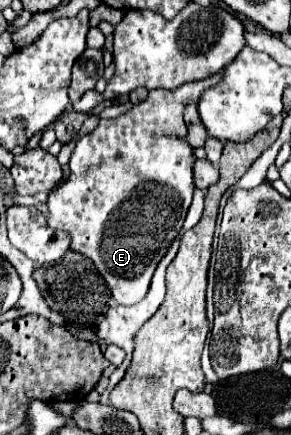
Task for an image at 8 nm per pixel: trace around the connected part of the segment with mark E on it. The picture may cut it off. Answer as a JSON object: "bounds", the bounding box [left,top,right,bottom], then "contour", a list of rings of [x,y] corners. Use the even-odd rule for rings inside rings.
{"bounds":[47,73,221,305],"contour":[[[219,73],[219,75],[213,75],[211,79],[203,79],[203,81],[195,81],[195,83],[185,83],[185,85],[181,85],[181,87],[175,89],[175,91],[153,89],[153,91],[149,91],[149,97],[147,97],[143,103],[131,107],[127,113],[119,115],[117,119],[101,119],[99,125],[97,125],[97,129],[95,129],[93,133],[89,133],[89,135],[85,135],[85,137],[81,137],[81,139],[77,141],[77,147],[75,147],[73,157],[71,157],[71,163],[69,163],[69,167],[71,167],[69,179],[61,181],[61,183],[49,193],[49,205],[47,205],[47,209],[49,209],[49,219],[47,219],[47,225],[53,227],[53,229],[61,229],[61,231],[65,231],[65,233],[71,235],[71,249],[77,251],[77,253],[83,253],[85,257],[89,257],[89,259],[95,263],[97,271],[101,273],[101,277],[105,279],[105,283],[107,283],[107,287],[109,287],[109,291],[111,291],[111,297],[113,297],[119,305],[133,305],[133,303],[139,303],[139,301],[145,297],[145,293],[147,293],[147,289],[149,289],[149,283],[151,283],[151,275],[155,273],[157,263],[159,263],[159,261],[163,259],[163,255],[169,251],[173,239],[179,235],[179,231],[181,231],[181,227],[183,227],[187,209],[189,209],[189,205],[191,205],[193,189],[195,189],[195,187],[193,187],[193,163],[195,163],[195,155],[193,155],[193,149],[191,149],[191,147],[187,145],[187,141],[183,139],[183,135],[185,135],[185,131],[187,131],[185,121],[183,121],[183,107],[185,107],[187,103],[197,103],[197,101],[199,101],[199,95],[201,95],[207,87],[213,87],[219,79],[221,79],[221,73]]]}

